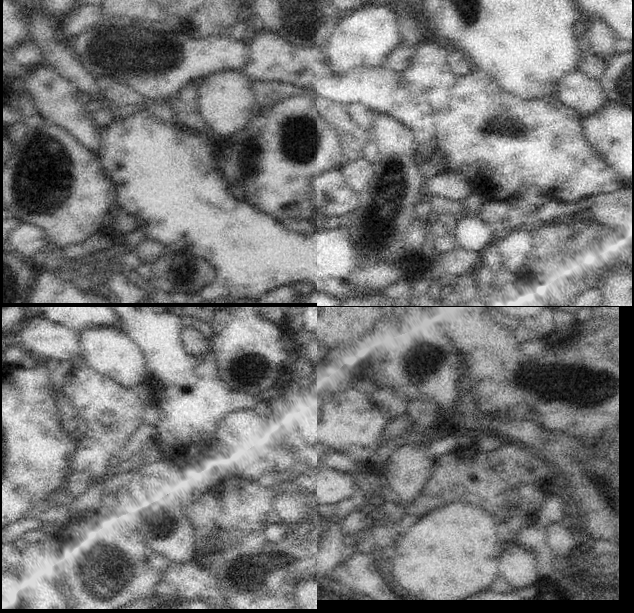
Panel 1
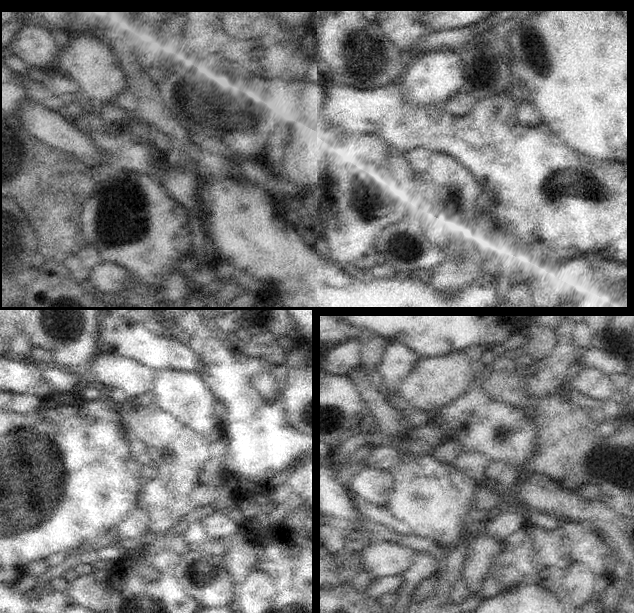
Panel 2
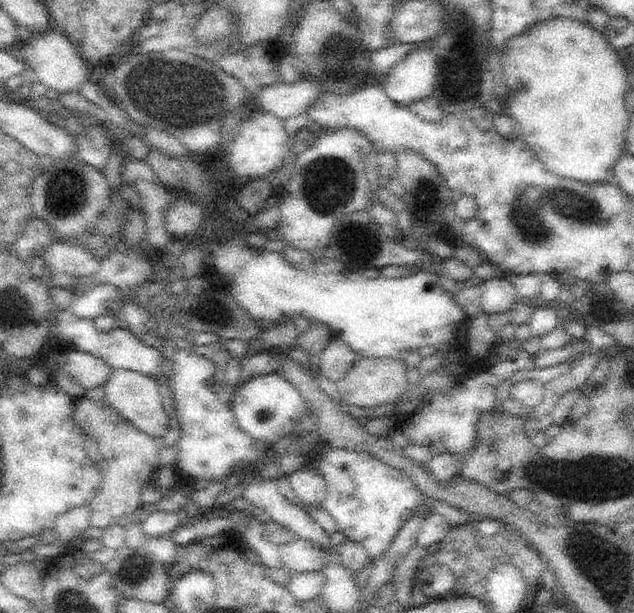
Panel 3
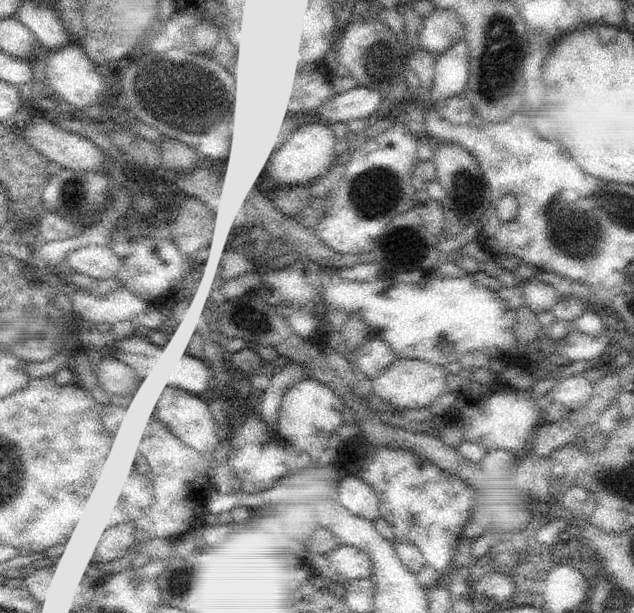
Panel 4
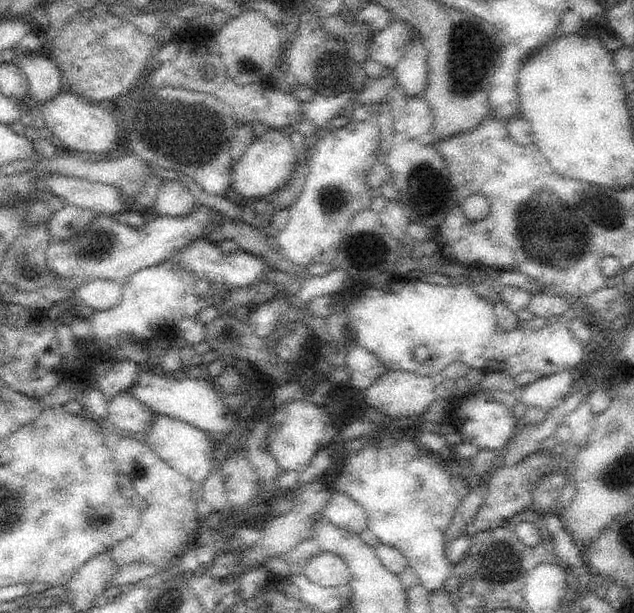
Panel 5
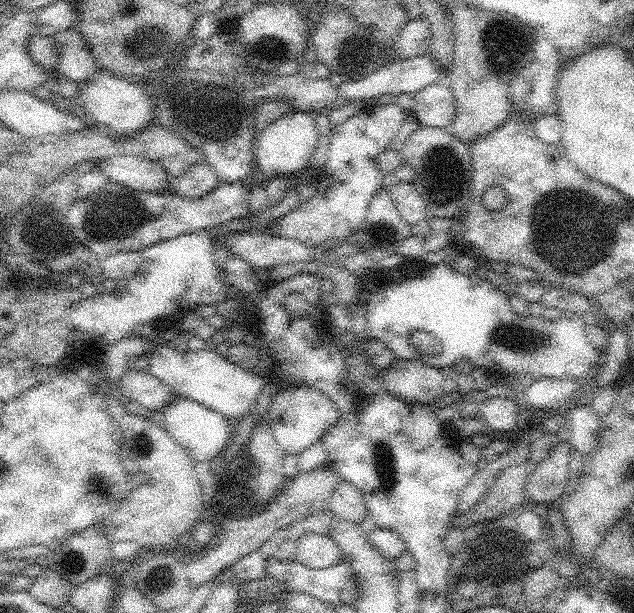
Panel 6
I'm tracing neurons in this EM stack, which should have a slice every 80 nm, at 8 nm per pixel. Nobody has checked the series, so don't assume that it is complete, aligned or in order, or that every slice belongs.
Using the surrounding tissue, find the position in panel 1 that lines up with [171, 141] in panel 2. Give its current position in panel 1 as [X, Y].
[87, 97]

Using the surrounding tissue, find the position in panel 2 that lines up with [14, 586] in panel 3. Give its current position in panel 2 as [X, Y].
[77, 595]

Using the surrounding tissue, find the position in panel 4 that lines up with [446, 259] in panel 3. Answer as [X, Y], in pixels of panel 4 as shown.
[489, 261]

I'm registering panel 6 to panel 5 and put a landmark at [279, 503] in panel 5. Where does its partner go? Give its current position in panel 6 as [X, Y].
[281, 484]

